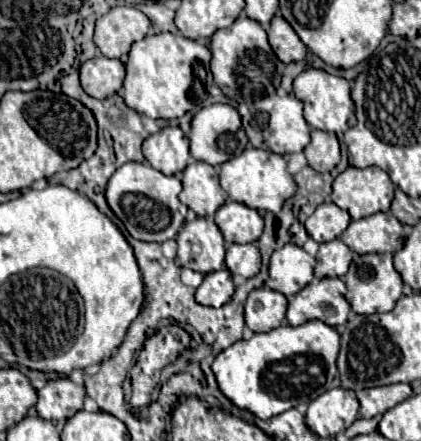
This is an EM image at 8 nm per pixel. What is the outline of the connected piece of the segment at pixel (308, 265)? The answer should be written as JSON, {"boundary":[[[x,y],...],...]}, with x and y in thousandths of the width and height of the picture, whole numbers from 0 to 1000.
{"boundary":[[[677,553],[644,576],[639,594],[639,653],[696,671],[743,635],[748,585],[739,585],[715,558]]]}

